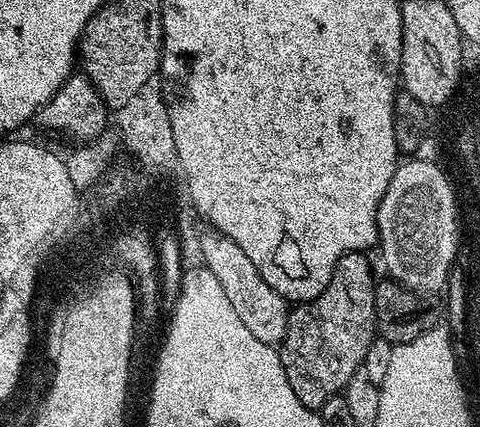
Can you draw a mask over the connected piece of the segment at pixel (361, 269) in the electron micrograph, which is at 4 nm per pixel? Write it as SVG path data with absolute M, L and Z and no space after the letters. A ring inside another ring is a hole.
M349 252L336 262L336 270L332 270L332 278L328 286L319 296L299 303L291 311L288 318L288 330L284 334L277 349L284 373L296 398L308 408L321 410L328 398L339 395L347 386L364 362L368 354L368 346L376 339L374 323L374 286L376 275L370 269L369 255L366 252Z

